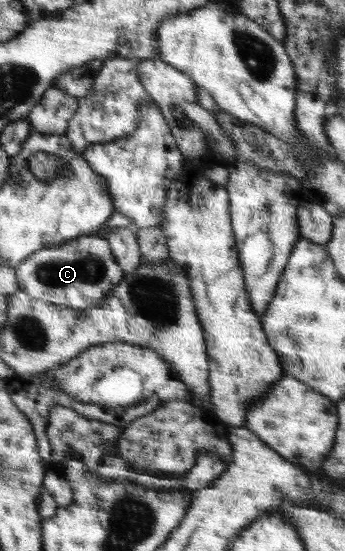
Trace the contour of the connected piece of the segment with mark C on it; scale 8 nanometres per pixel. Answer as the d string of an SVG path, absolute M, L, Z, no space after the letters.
M98 234L80 236L73 238L72 241L56 244L46 249L39 249L32 256L28 256L25 261L22 261L21 265L16 267L16 271L20 289L24 293L30 294L30 297L36 297L56 305L68 305L77 309L98 307L103 297L109 295L114 286L122 281L122 276L125 273L116 264L108 240Z

